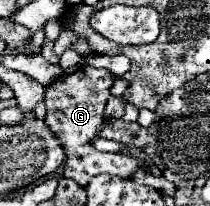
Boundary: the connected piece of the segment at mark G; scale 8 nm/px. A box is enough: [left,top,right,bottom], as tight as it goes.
[45,65,139,187]

